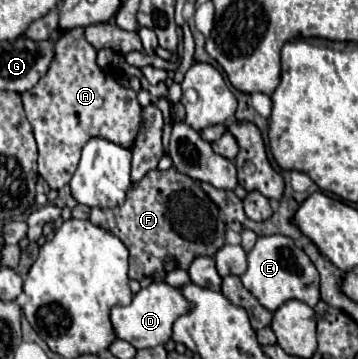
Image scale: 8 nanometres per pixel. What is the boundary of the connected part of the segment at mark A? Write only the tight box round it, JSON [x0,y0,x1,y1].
[22,28,142,190]

